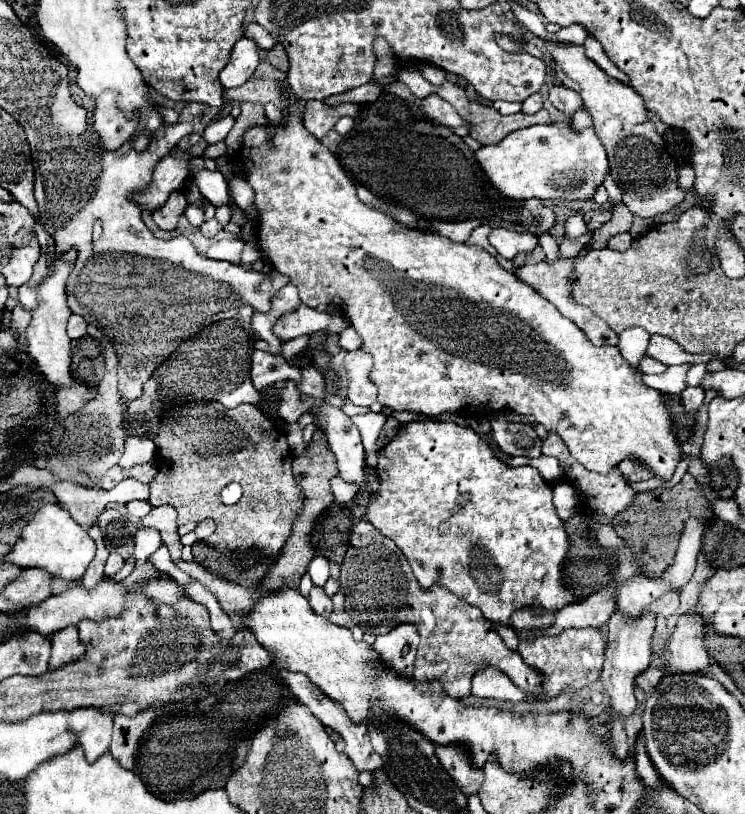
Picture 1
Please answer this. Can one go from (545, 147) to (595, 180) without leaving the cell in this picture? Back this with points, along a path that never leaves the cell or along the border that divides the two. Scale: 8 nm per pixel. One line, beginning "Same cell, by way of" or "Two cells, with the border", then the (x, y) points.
Same cell, by way of (574, 157)

